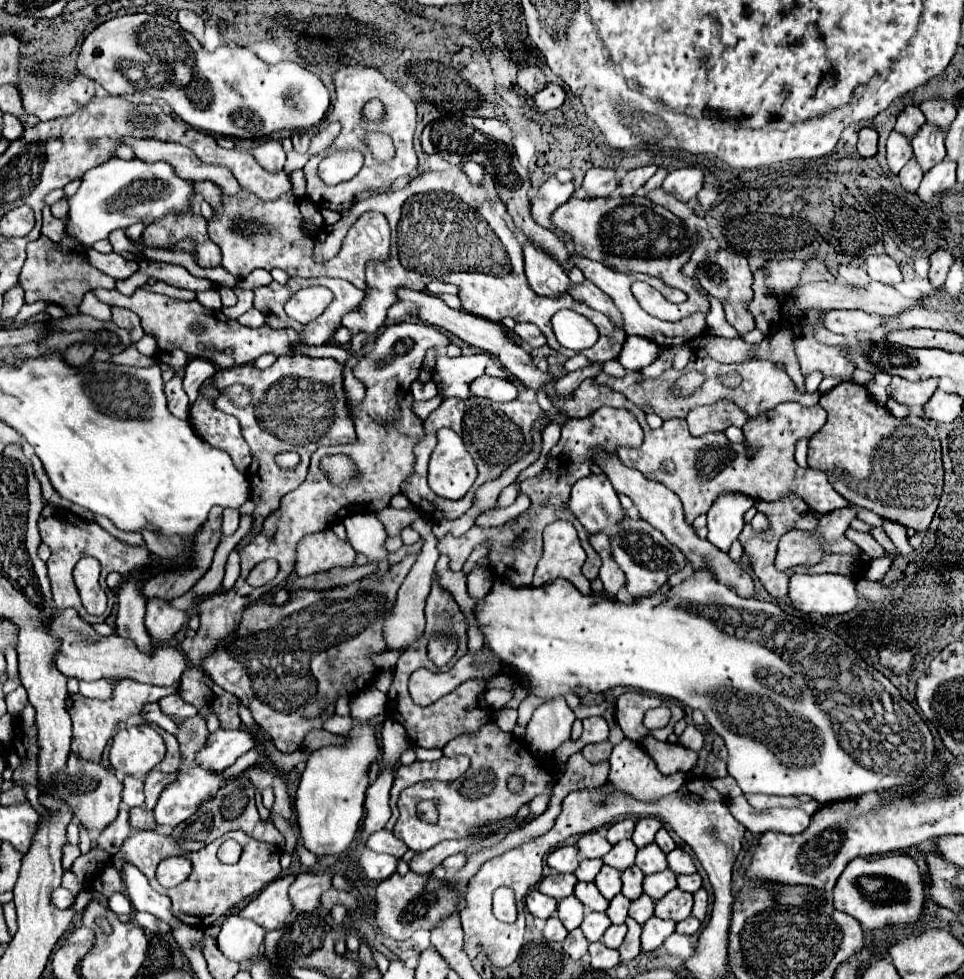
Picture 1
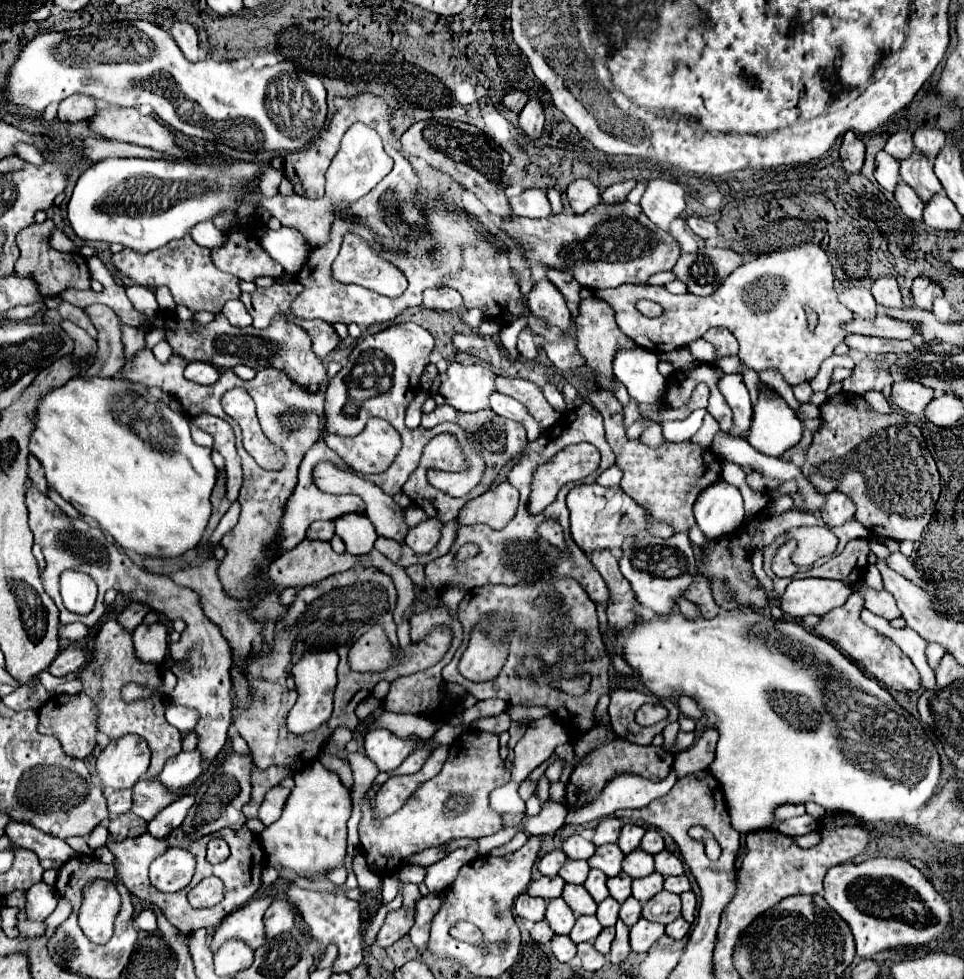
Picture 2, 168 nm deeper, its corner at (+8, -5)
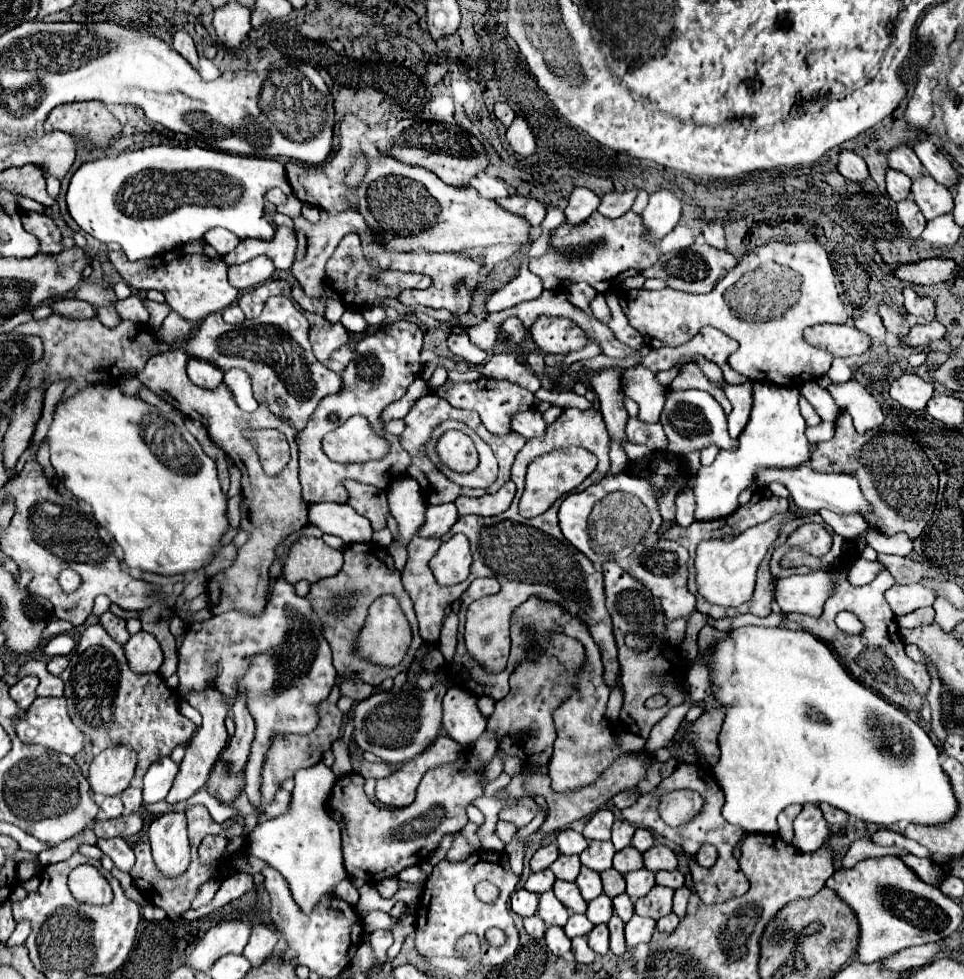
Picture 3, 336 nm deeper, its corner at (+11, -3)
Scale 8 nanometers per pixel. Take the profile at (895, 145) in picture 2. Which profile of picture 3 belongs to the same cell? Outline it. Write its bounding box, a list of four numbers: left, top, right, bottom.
[887,145,925,177]

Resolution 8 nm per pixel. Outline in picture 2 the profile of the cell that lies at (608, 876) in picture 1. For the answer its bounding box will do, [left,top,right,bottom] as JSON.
[584,869,610,903]

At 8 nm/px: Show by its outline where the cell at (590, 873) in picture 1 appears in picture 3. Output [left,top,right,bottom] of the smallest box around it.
[551,855,581,881]

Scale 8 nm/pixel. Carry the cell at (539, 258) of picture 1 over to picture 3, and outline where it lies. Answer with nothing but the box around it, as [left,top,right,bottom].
[531,315,587,353]

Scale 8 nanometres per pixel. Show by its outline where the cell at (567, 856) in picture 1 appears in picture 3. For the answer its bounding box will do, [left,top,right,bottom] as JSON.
[531,845,559,871]

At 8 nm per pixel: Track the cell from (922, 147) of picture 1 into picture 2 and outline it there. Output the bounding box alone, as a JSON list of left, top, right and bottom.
[900,151,944,203]

